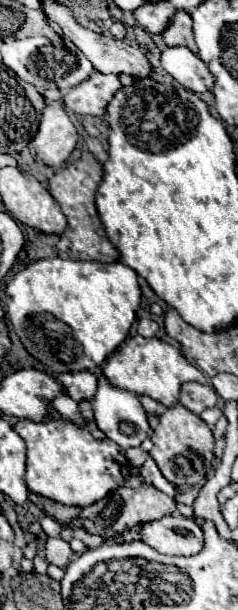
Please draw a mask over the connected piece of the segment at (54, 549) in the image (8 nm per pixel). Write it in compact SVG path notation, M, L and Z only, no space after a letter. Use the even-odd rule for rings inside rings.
M46 539L46 561L52 565L58 565L60 569L66 569L68 561L72 557L72 549L66 541L62 539Z

